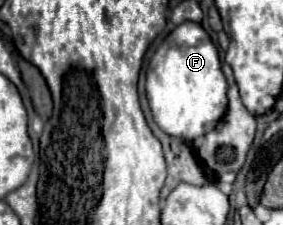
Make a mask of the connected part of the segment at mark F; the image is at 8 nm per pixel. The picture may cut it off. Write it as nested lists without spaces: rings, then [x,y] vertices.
[[[183,22],[169,32],[149,62],[145,90],[157,126],[169,136],[191,142],[217,126],[227,110],[227,80],[221,72],[217,48],[201,24]]]

